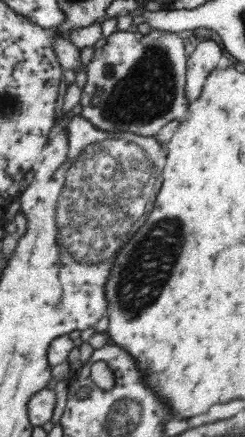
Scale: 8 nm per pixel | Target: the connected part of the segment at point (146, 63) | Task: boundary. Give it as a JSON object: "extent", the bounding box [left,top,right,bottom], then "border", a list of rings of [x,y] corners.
{"extent":[77,30,188,137],"border":[[[116,30],[107,37],[107,43],[92,57],[87,67],[86,83],[82,88],[82,110],[77,115],[89,121],[96,129],[114,133],[114,131],[129,131],[140,137],[156,137],[164,125],[170,121],[181,122],[188,111],[185,100],[187,56],[184,44],[176,32],[169,36],[160,36],[151,31],[144,36],[139,32],[132,33]]]}

